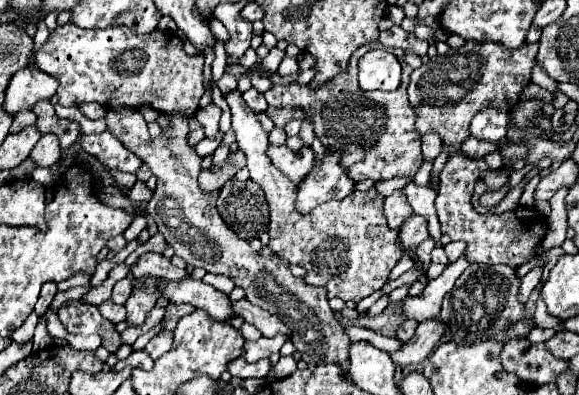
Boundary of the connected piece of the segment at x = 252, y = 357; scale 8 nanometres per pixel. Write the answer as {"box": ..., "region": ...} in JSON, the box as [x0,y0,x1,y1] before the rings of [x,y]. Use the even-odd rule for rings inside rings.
{"box":[244,336,286,362],"region":[[[272,336],[272,338],[260,338],[256,342],[246,342],[244,344],[244,358],[248,362],[258,362],[262,358],[270,358],[274,352],[280,352],[284,342],[286,342],[286,338],[282,338],[282,336]]]}

